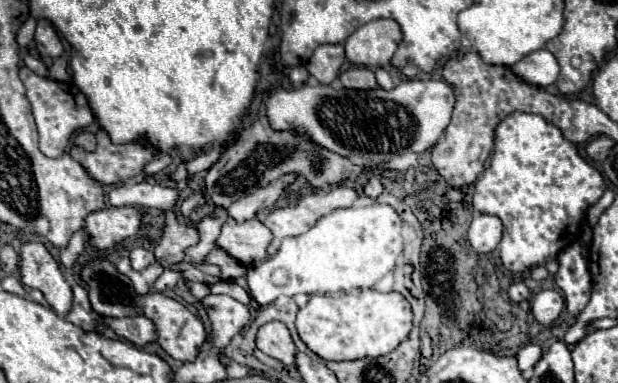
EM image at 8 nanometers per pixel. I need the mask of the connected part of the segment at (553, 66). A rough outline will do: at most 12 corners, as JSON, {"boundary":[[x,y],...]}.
{"boundary":[[548,50],[524,56],[512,72],[528,84],[546,88],[560,66]]}

